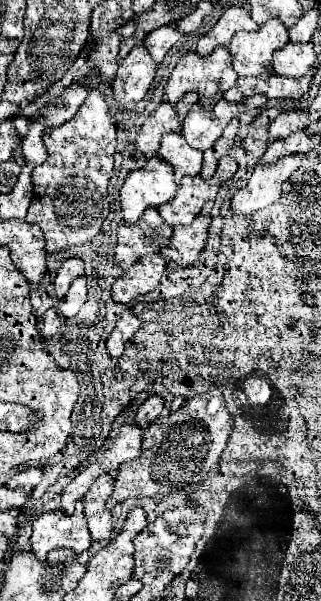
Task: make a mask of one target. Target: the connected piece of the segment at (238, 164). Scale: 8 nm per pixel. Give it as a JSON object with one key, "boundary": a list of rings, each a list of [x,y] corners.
{"boundary":[[[257,107],[257,109],[251,109],[249,113],[243,113],[241,117],[235,117],[231,119],[231,123],[227,125],[227,129],[223,129],[221,137],[209,145],[209,149],[205,149],[203,152],[203,169],[201,169],[201,175],[205,179],[212,177],[221,177],[221,185],[227,183],[229,179],[235,179],[237,183],[245,184],[245,181],[251,177],[253,173],[253,167],[257,165],[257,159],[261,159],[261,155],[265,153],[267,149],[267,139],[269,139],[269,131],[265,133],[265,125],[263,125],[263,109]]]}

